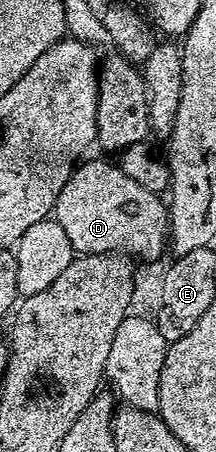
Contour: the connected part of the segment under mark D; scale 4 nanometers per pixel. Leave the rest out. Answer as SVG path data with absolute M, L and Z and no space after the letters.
M94 158L75 166L69 180L60 188L52 215L64 228L72 248L78 254L123 253L150 262L168 250L170 216L168 206L159 195L124 176L121 165Z

